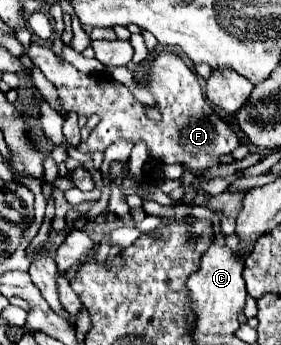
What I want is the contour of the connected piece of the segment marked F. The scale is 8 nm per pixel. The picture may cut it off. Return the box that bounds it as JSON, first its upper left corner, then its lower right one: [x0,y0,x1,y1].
[28,43,242,183]

